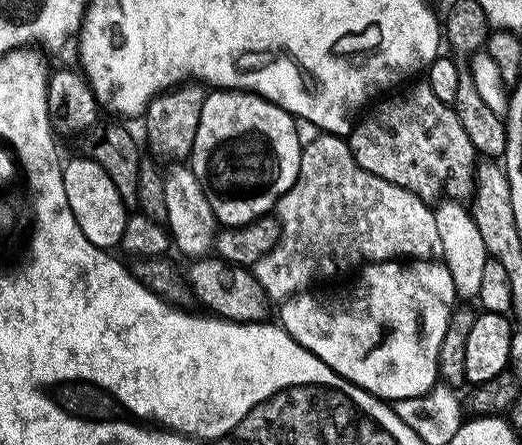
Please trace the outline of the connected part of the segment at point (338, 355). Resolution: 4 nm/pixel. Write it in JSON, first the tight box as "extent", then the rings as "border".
{"extent":[281,259,456,403],"border":[[[399,259],[396,261],[369,262],[361,266],[359,273],[362,274],[355,279],[354,286],[347,293],[338,293],[334,298],[317,297],[314,291],[303,291],[295,293],[287,301],[281,302],[281,328],[285,329],[287,335],[292,339],[296,339],[296,343],[300,343],[300,347],[304,347],[312,355],[316,355],[325,365],[332,367],[332,371],[336,371],[353,385],[359,385],[361,389],[368,391],[373,397],[380,397],[387,403],[393,403],[400,399],[412,399],[424,395],[428,390],[439,384],[438,356],[440,355],[440,343],[444,343],[444,331],[448,331],[450,315],[456,308],[456,294],[448,267],[438,259]]]}

